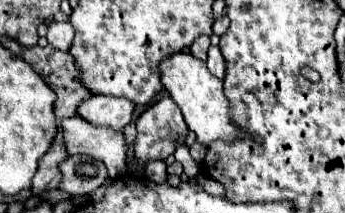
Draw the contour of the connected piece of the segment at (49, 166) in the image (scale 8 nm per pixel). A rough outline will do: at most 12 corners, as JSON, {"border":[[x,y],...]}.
{"border":[[61,133],[39,161],[33,195],[59,187],[59,163],[65,157]]}

